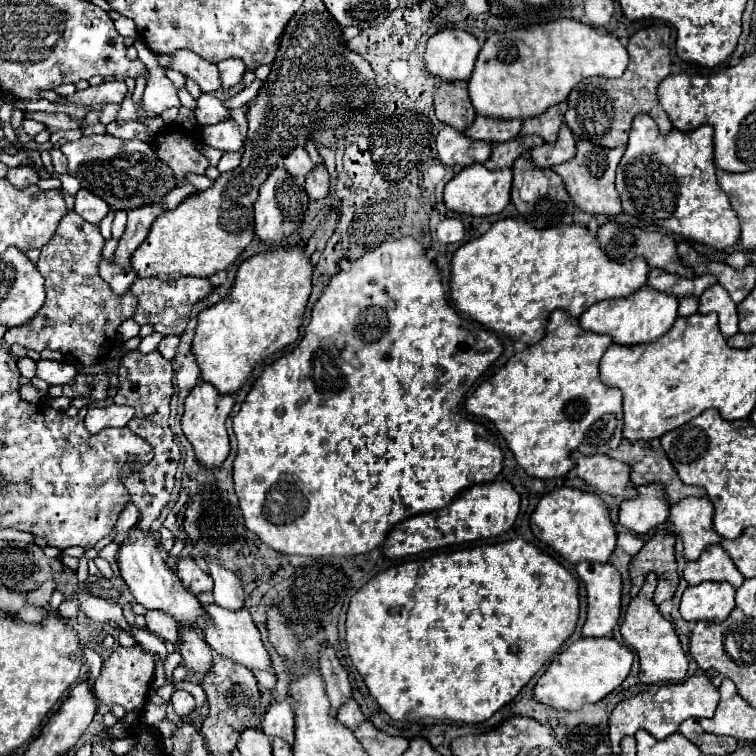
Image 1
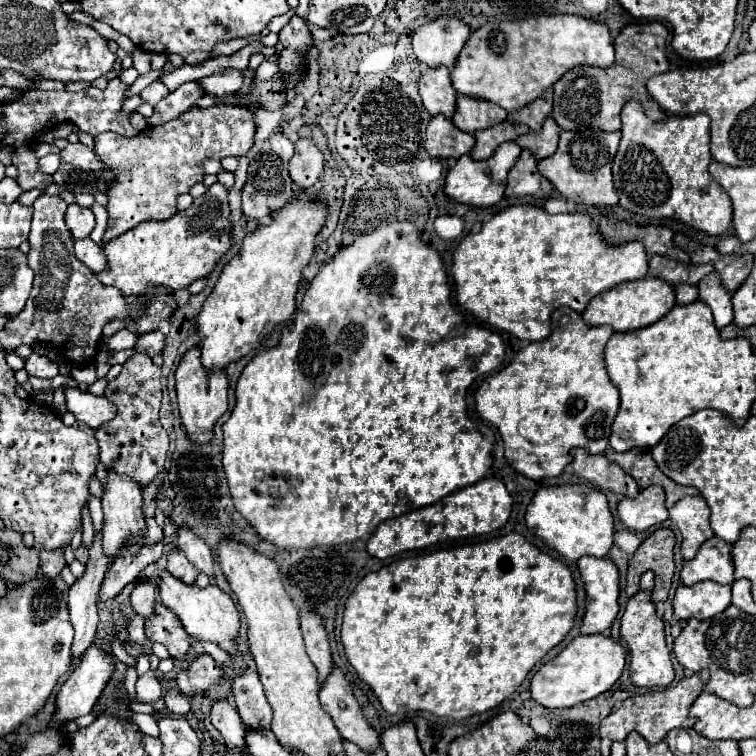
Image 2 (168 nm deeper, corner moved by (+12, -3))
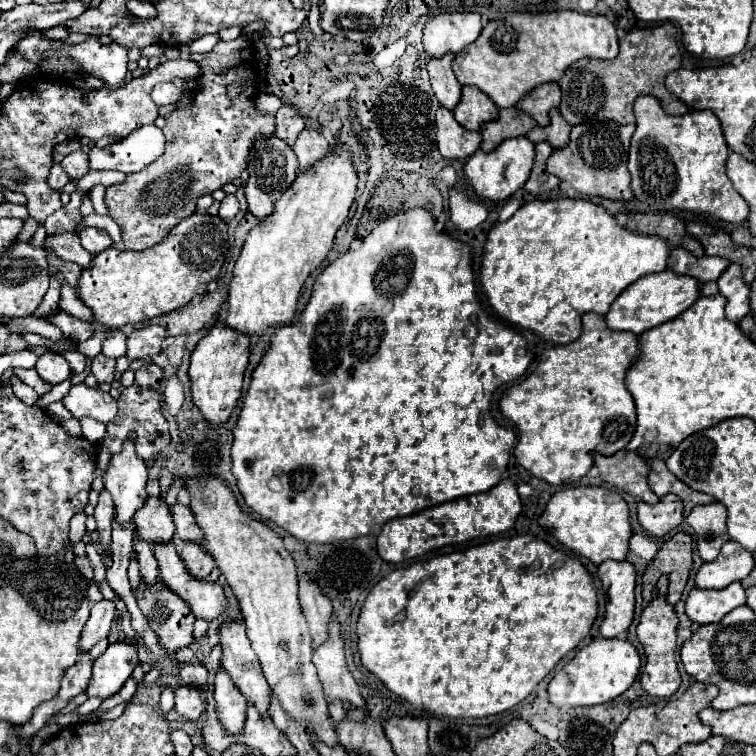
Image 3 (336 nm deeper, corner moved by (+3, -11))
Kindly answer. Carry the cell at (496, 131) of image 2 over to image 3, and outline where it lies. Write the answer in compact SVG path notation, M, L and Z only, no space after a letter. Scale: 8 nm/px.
M507 108L499 112L499 120L487 122L481 126L481 134L483 134L483 142L481 142L481 150L483 152L491 152L495 150L503 140L509 138L517 138L517 136L527 136L529 130L537 128L537 122L515 110L515 108Z

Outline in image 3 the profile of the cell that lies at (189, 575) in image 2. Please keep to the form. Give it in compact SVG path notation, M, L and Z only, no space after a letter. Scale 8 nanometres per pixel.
M185 544L181 552L181 560L185 562L185 568L189 570L189 574L197 576L197 580L207 578L215 566L215 560L203 550L203 546L199 548L197 544Z

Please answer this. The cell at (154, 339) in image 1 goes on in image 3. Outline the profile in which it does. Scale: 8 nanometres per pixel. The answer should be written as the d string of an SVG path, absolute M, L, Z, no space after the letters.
M99 354L91 362L91 372L101 384L111 384L113 376L115 376L115 360Z

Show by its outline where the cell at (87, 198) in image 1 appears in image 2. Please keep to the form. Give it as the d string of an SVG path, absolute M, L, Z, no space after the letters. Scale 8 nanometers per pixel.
M70 204L66 212L66 226L72 238L88 238L94 228L94 214L90 208L80 208L78 204Z

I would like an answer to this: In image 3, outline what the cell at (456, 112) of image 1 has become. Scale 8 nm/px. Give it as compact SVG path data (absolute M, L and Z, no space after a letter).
M447 54L439 60L431 60L427 64L427 72L429 72L429 78L431 78L431 86L433 86L433 92L439 100L441 106L453 110L459 100L461 100L461 84L457 82L453 70L451 70L451 62L453 62L453 54Z

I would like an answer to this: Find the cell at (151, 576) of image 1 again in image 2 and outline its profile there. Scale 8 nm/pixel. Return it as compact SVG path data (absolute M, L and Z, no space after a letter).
M108 470L108 480L104 484L102 494L102 510L104 510L104 552L114 560L116 552L122 548L124 540L134 536L134 542L140 540L144 534L144 516L142 516L142 494L140 484L136 480L130 480L128 476L120 476L114 470Z

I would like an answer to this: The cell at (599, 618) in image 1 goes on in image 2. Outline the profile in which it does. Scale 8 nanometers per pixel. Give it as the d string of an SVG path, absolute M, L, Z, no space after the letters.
M584 556L578 560L582 580L586 584L586 616L582 622L582 634L604 632L612 626L618 616L620 604L620 576L618 568L610 558Z

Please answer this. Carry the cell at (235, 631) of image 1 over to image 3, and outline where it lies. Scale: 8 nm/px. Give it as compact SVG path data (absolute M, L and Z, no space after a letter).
M173 542L153 546L153 554L159 562L161 582L189 604L195 618L213 622L223 616L223 610L227 610L227 596L223 594L223 588L217 582L193 578L185 570Z

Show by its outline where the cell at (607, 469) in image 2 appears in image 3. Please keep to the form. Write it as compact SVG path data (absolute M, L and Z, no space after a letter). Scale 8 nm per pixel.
M621 450L613 456L593 454L593 460L595 460L595 466L599 468L601 478L609 486L619 488L649 504L659 502L659 498L647 486L647 464L639 454Z

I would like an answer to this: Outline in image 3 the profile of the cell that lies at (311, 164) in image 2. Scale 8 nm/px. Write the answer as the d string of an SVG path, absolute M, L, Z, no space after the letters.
M305 128L299 134L299 138L293 146L293 152L299 158L299 168L305 172L305 170L313 168L319 160L323 160L327 156L329 144L327 144L327 140L323 138L321 132L317 132L313 128Z

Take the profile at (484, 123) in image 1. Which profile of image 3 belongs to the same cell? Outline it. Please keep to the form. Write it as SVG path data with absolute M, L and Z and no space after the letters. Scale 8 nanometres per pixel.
M465 86L457 108L453 110L457 122L467 130L479 130L481 124L487 124L499 116L497 106L489 96L479 92L479 88Z

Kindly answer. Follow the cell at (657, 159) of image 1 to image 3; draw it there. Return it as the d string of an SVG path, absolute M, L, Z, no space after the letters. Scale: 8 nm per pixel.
M653 96L635 100L637 130L629 148L631 190L639 202L649 202L655 212L687 210L707 214L727 224L741 226L747 222L749 206L733 190L725 174L729 148L725 144L719 118L711 110L695 110L683 116L667 116Z

